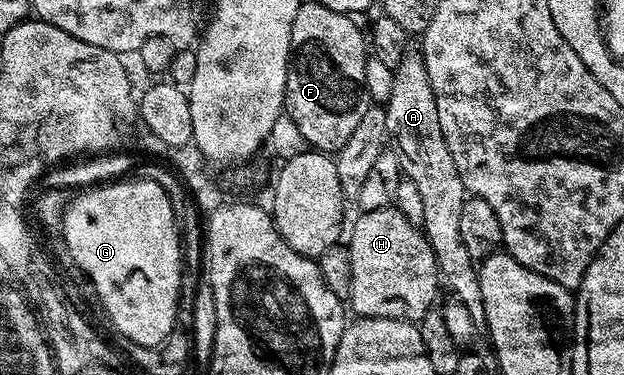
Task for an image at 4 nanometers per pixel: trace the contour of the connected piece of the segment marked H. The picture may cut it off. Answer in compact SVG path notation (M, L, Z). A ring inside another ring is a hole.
M396 206L362 212L359 217L359 220L351 228L349 225L348 228L348 247L352 258L349 311L358 318L375 316L376 318L411 322L421 320L424 313L435 307L434 299L438 296L438 288L440 289L436 254L428 242L426 233L419 225L408 222L408 218L404 218L404 214L400 214L400 210Z

